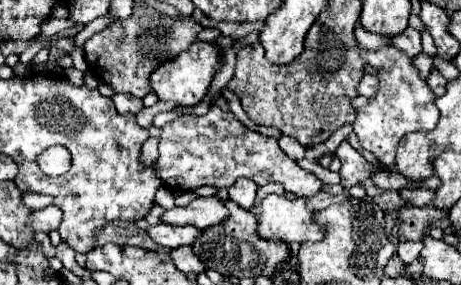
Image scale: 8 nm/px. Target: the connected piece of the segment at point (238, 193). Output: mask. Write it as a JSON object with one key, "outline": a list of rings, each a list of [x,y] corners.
{"outline":[[[238,179],[230,189],[228,197],[238,203],[242,209],[254,209],[254,199],[256,199],[256,189],[258,185],[252,179]]]}

